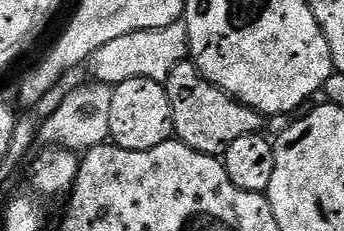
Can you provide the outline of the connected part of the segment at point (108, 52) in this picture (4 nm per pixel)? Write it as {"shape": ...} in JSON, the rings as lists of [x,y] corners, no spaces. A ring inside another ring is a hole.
{"shape":[[[178,22],[166,28],[123,34],[123,38],[115,38],[115,42],[107,42],[107,46],[98,50],[91,57],[91,65],[97,75],[94,77],[103,84],[116,86],[131,78],[151,78],[164,82],[169,79],[175,66],[186,63],[188,56],[187,26],[184,22]]]}

